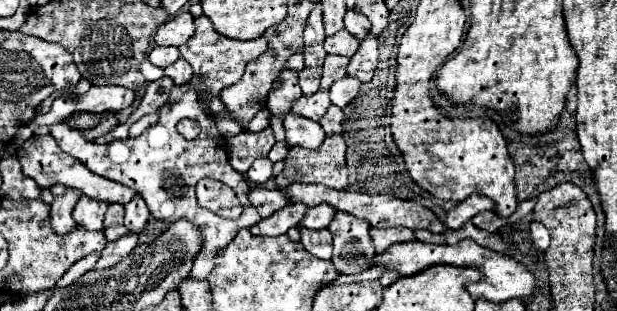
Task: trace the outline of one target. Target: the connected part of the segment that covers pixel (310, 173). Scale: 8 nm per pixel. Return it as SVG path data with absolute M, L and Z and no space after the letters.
M332 133L326 137L324 145L320 149L300 149L300 147L290 147L288 157L284 161L284 171L276 175L276 187L286 189L292 183L322 183L328 187L336 189L346 189L348 187L348 165L346 165L346 141L344 133Z

